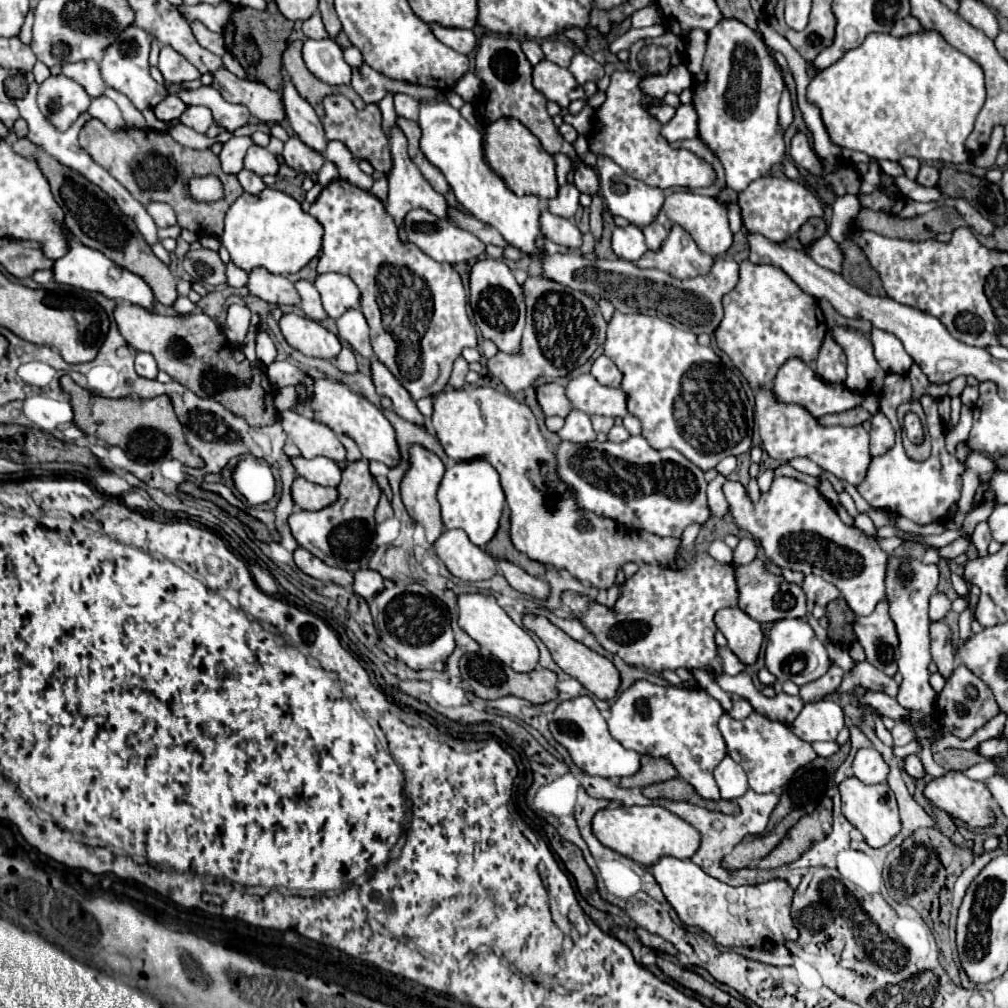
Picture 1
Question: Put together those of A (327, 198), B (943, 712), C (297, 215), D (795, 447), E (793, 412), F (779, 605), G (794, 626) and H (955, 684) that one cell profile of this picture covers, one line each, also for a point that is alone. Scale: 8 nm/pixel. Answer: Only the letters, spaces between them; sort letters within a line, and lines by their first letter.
A
B H
C
D E
F
G

